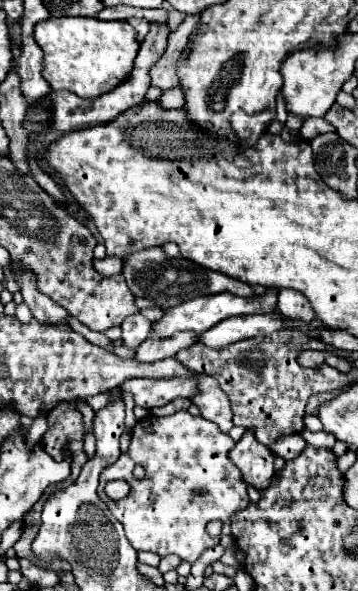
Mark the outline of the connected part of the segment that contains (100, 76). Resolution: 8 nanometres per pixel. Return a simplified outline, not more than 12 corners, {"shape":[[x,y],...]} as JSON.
{"shape":[[126,21],[36,25],[44,79],[78,97],[122,85],[140,43]]}

